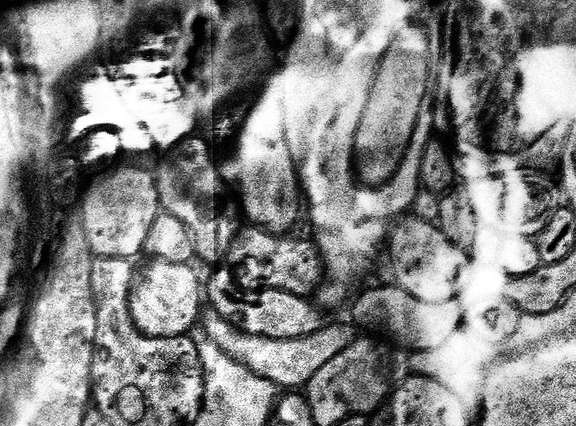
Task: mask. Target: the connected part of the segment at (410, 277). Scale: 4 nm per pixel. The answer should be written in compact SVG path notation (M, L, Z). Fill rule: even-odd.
M415 218L401 219L391 229L390 248L391 244L395 287L406 290L406 294L418 298L418 302L450 302L450 298L459 294L470 268L468 253L454 246L439 226Z

